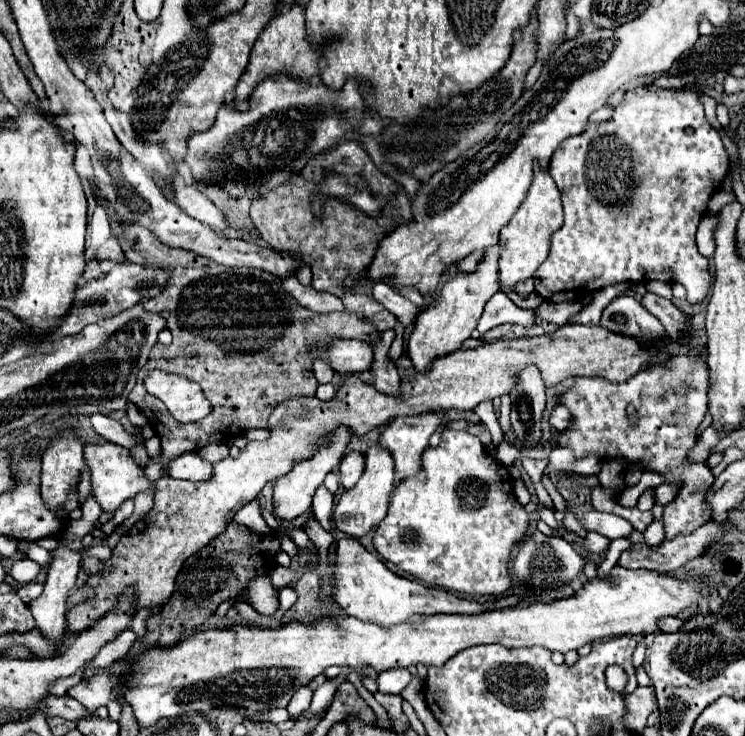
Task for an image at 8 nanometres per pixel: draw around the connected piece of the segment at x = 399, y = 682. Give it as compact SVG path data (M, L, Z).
M385 670L377 678L377 688L383 694L399 694L411 680L409 670Z

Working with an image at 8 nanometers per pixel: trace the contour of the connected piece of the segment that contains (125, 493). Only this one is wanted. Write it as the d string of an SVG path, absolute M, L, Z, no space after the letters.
M87 444L85 446L85 460L91 468L91 482L93 482L93 496L97 498L97 502L101 504L103 512L109 512L113 514L127 498L135 496L137 492L141 490L147 490L149 488L149 482L143 474L143 468L139 468L131 456L129 456L129 450L127 448L121 448L117 444Z

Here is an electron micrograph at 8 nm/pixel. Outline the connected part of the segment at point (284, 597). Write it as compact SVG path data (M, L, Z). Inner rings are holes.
M281 588L279 590L279 604L281 604L279 612L283 614L287 608L291 608L295 604L295 600L297 600L297 594L293 588Z

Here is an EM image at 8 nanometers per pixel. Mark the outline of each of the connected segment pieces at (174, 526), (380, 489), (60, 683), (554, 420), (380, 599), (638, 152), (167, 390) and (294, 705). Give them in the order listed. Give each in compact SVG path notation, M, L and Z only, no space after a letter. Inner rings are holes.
M567 324L557 328L553 334L543 334L539 338L497 340L473 350L455 350L451 354L437 356L427 370L413 370L413 378L403 378L399 382L399 394L383 394L373 384L367 384L359 380L359 376L351 374L327 402L319 400L317 396L289 398L279 402L267 422L269 438L251 440L239 450L237 458L227 456L215 462L209 480L191 482L163 476L155 482L153 510L135 522L125 540L117 542L113 556L103 562L101 572L89 576L87 584L95 590L95 596L67 612L67 630L79 634L81 630L89 628L97 618L115 606L119 592L123 592L129 584L137 584L139 608L165 604L173 594L175 578L183 562L225 530L229 512L235 512L257 498L267 482L287 474L297 460L309 458L313 454L311 450L315 440L341 424L353 428L355 434L365 434L395 416L431 410L445 412L449 408L473 410L483 400L509 394L513 376L529 362L539 366L545 386L559 384L567 376L603 376L609 382L625 382L629 376L637 374L643 364L665 352L669 342L669 338L659 338L659 344L649 346L639 338L623 336L605 330L603 326Z
M371 442L365 454L365 472L359 478L359 482L353 486L353 490L345 490L335 506L333 512L333 522L337 526L337 530L347 532L351 536L365 536L373 526L377 526L385 514L387 514L387 506L389 506L389 498L393 492L393 456L389 454L389 450L385 450L379 442Z
M81 668L75 676L57 680L57 682L51 686L51 694L55 694L55 696L65 696L69 688L73 688L73 686L77 686L77 682L81 682L81 674L83 674L83 668Z
M559 404L559 406L555 406L555 408L551 410L551 414L549 414L549 424L551 424L557 432L563 432L563 430L569 428L569 418L571 418L569 410Z
M343 538L337 540L337 566L333 572L335 588L333 598L341 604L345 614L357 616L359 620L373 622L377 626L397 626L405 622L413 614L483 614L487 610L485 604L459 598L455 594L449 594L447 590L437 590L413 580L407 580L403 576L393 574L377 556L367 552L357 540Z
M643 86L627 92L625 102L615 108L610 120L589 122L585 132L565 138L553 152L549 172L563 194L565 220L563 226L551 234L549 258L535 274L535 292L549 302L573 302L579 300L579 292L595 292L623 280L663 280L681 282L687 290L687 300L701 302L709 290L711 274L707 258L697 252L695 230L705 214L707 200L715 188L721 186L727 168L729 158L721 134L707 122L703 104L697 100L693 88L673 92ZM623 166L629 170L629 180L619 184L617 170L623 170ZM623 192L629 192L623 202L603 202L603 198L619 198Z
M155 370L147 376L145 386L149 394L163 400L177 422L197 422L211 410L209 400L203 396L201 388L183 376Z
M298 686L295 694L293 694L293 698L291 698L291 702L289 702L289 706L287 706L289 712L291 712L291 716L301 714L301 710L305 710L307 706L310 706L312 696L313 691L308 690L308 687Z

